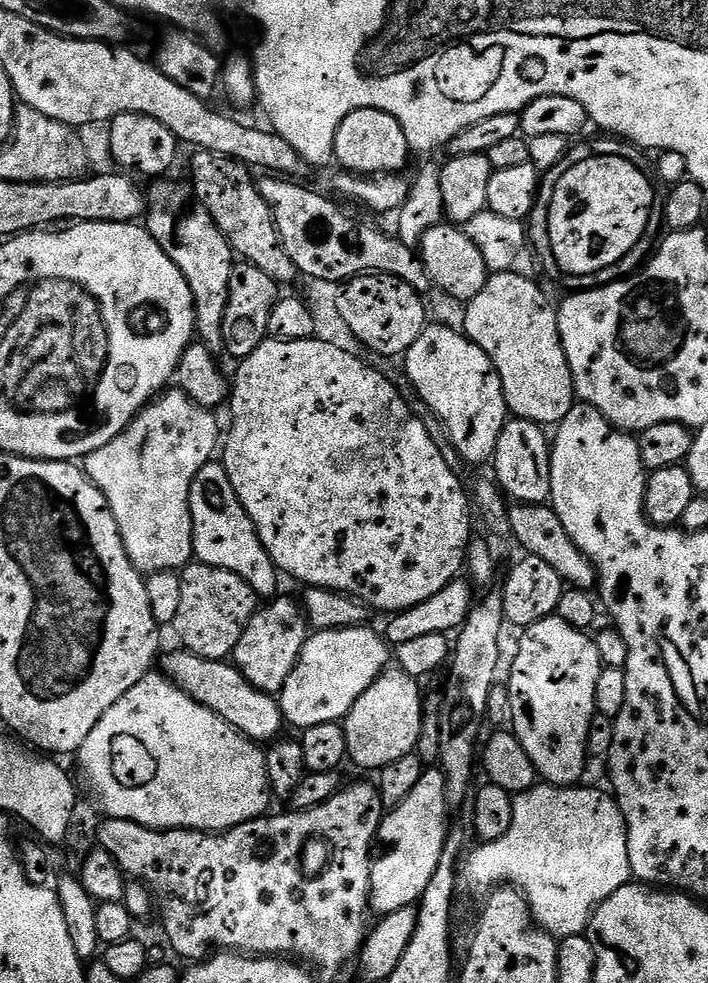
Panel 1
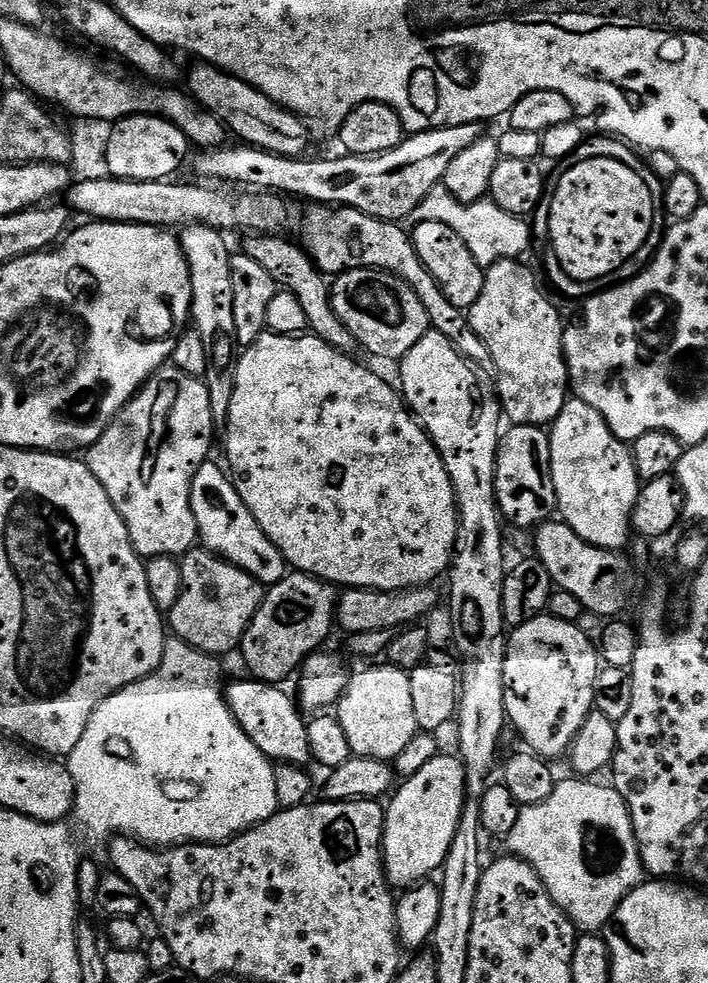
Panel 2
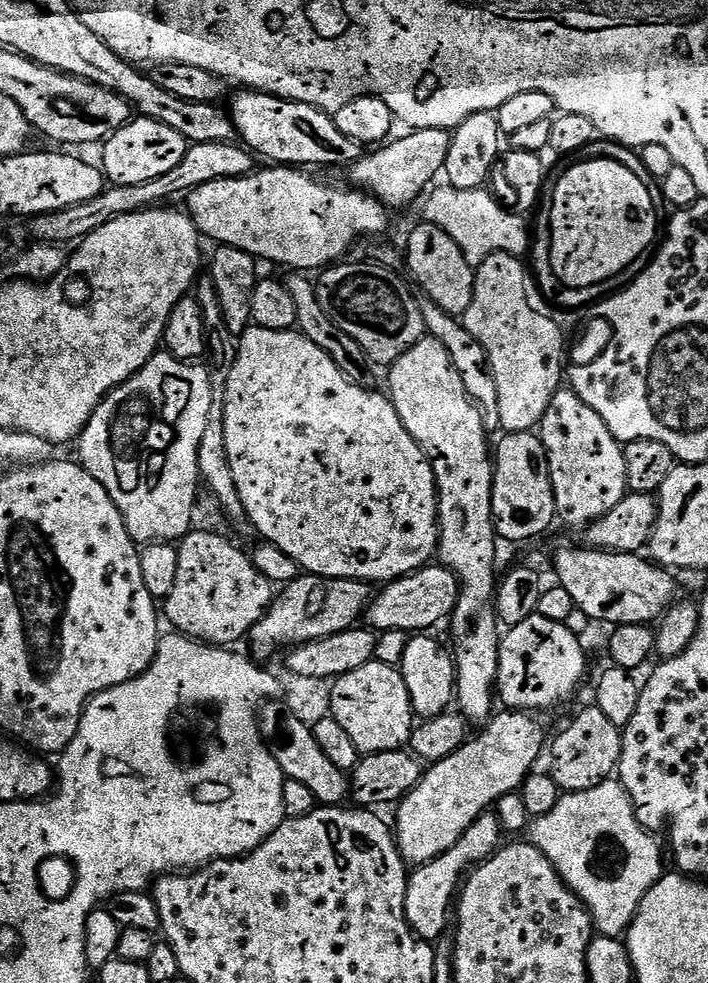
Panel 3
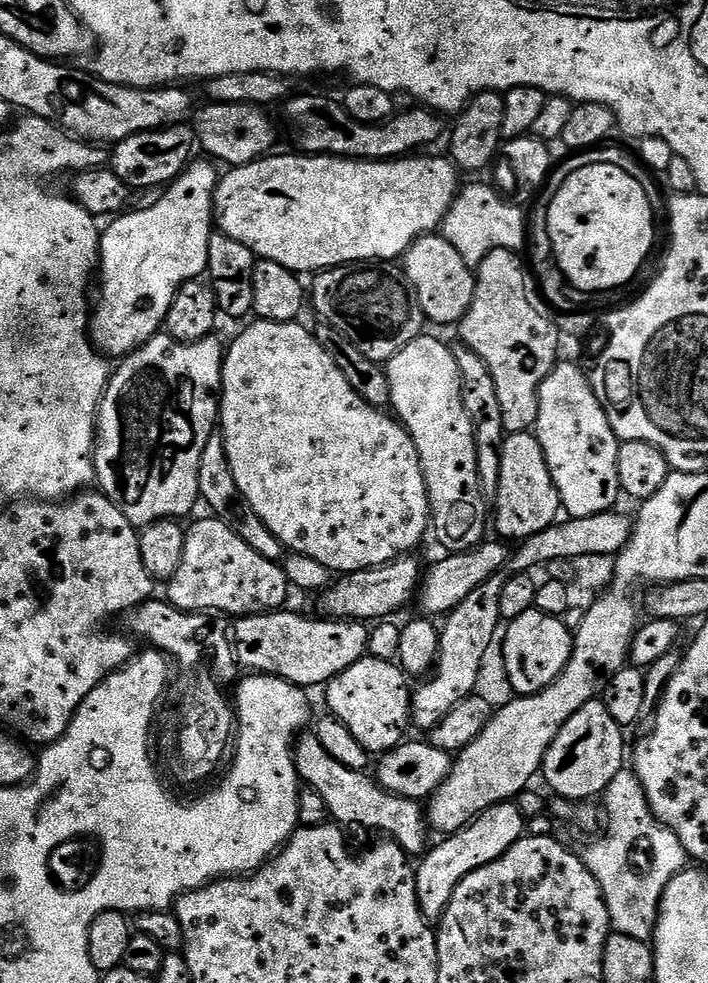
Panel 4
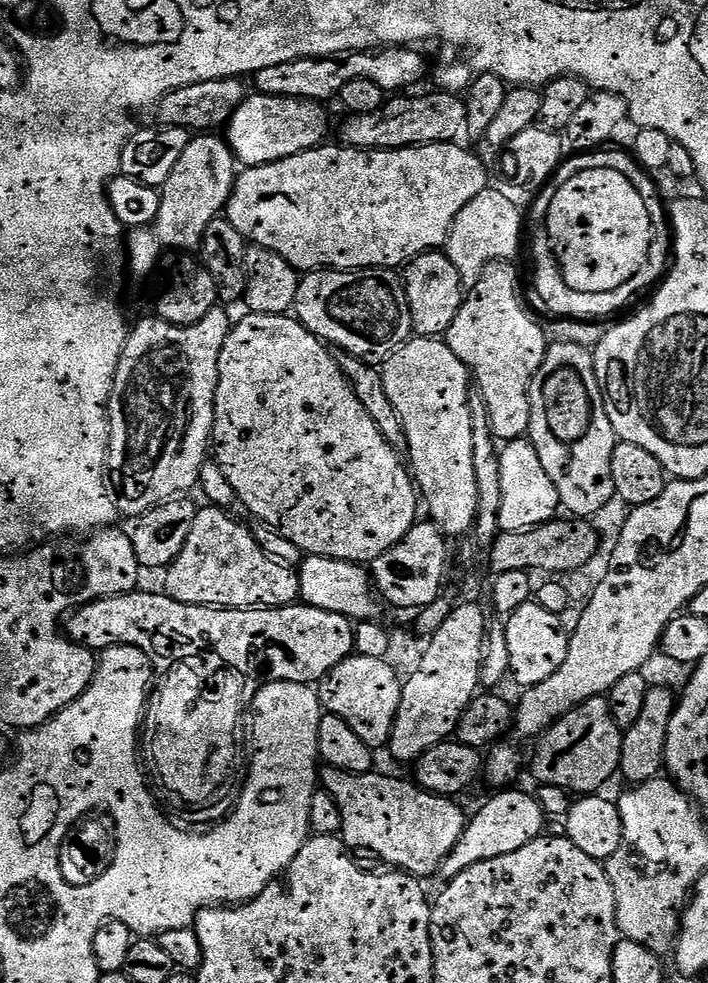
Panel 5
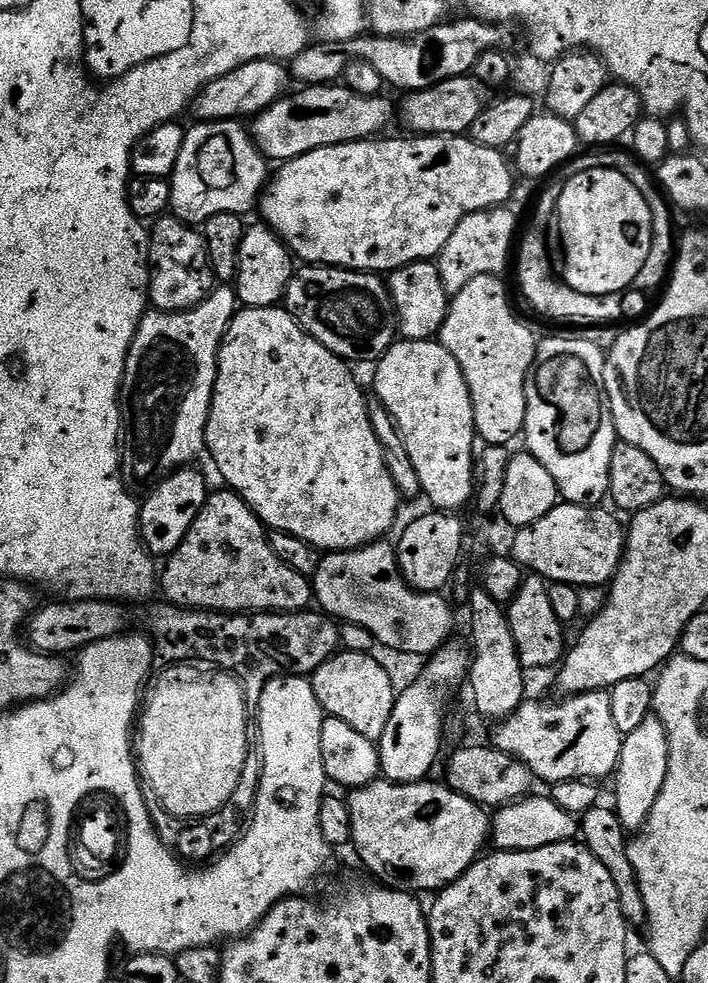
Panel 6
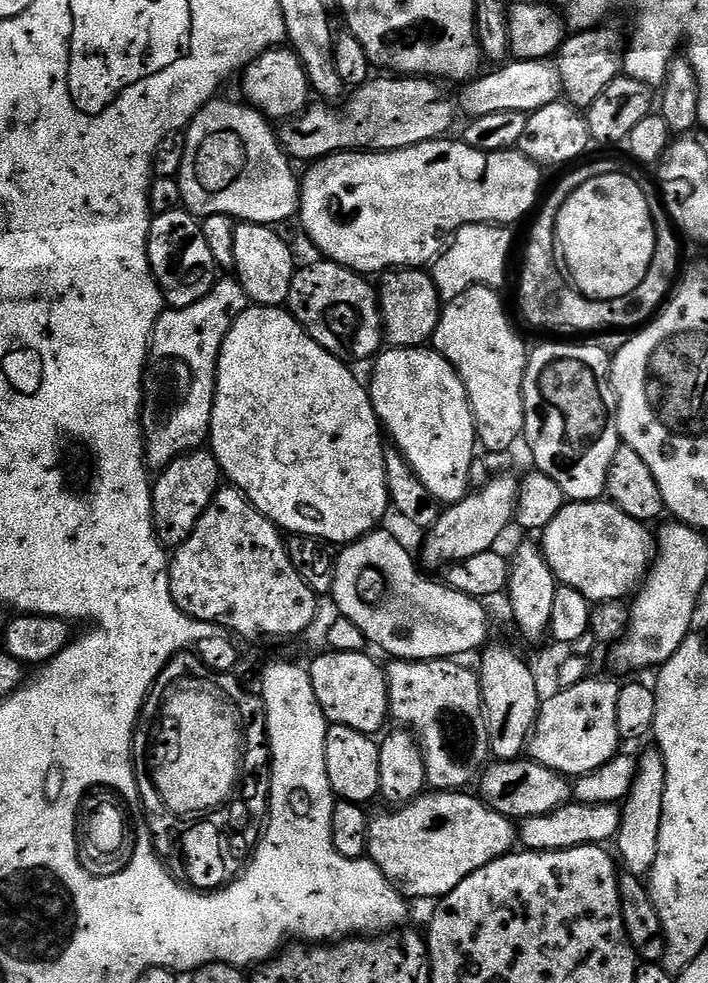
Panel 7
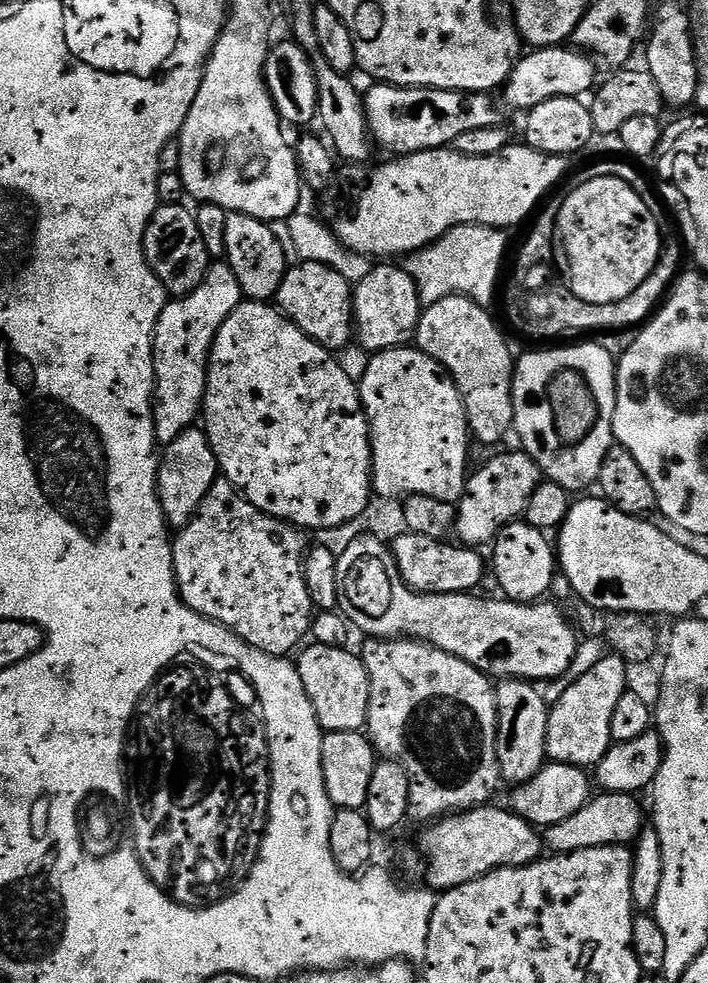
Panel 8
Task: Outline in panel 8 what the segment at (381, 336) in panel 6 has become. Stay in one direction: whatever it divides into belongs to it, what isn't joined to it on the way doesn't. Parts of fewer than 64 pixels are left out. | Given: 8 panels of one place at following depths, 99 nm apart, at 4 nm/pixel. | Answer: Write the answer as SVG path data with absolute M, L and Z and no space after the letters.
M300 260L291 265L282 278L275 303L292 323L297 324L308 337L329 350L344 348L354 340L354 317L352 315L353 285L338 270L322 266L318 262Z

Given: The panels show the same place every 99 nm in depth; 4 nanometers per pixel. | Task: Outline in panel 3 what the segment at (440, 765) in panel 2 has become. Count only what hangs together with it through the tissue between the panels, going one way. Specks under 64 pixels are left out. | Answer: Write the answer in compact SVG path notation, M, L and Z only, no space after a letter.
M500 710L487 721L484 733L475 740L469 739L450 754L450 758L442 758L431 765L421 776L418 786L399 801L394 820L396 845L400 847L400 857L412 866L419 866L438 858L446 850L450 850L462 838L462 834L479 816L485 815L506 794L517 791L528 779L540 751L545 751L544 732L535 715L519 710Z

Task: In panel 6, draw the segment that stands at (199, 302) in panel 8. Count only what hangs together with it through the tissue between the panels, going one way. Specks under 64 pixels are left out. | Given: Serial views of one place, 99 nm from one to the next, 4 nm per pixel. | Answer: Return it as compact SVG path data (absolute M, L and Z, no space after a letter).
M232 286L217 287L201 304L194 306L188 312L145 311L128 351L124 385L120 388L122 471L125 481L133 489L155 488L167 476L189 467L193 463L192 459L199 452L205 451L204 435L216 385L220 341L228 332L237 311L236 289Z

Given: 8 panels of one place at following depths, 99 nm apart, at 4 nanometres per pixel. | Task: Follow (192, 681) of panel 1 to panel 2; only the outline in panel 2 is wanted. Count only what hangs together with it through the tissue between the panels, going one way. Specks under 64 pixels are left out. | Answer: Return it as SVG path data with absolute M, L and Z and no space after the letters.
M247 678L236 680L227 685L226 699L228 709L234 714L238 726L262 750L262 754L273 762L282 764L307 765L312 760L308 725L297 701L292 700L283 692L283 687L275 684L265 684L263 680Z

